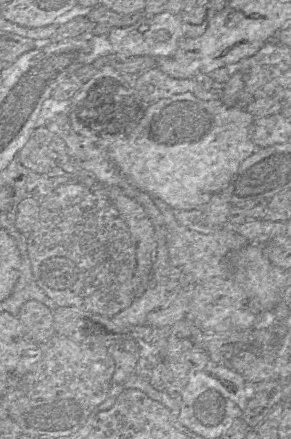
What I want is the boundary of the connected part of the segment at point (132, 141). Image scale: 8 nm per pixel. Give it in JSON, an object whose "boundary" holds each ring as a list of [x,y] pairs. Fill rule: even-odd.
{"boundary":[[[192,93],[176,94],[148,105],[143,118],[135,129],[126,138],[120,138],[108,147],[108,158],[134,186],[148,193],[152,198],[162,200],[174,211],[192,210],[206,203],[212,195],[225,188],[236,174],[240,164],[255,152],[256,145],[251,139],[254,119],[255,117],[245,109],[227,106],[221,100],[201,100]]]}

